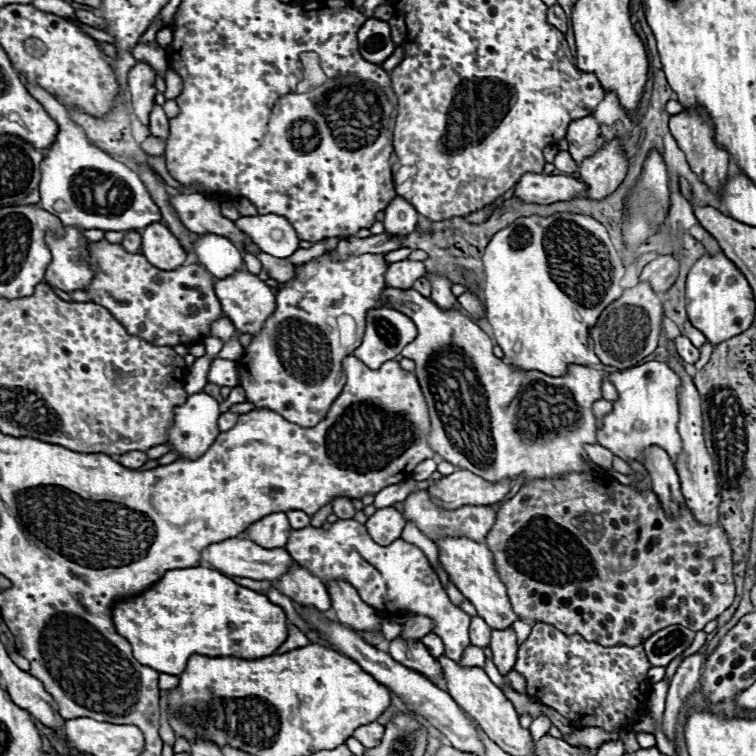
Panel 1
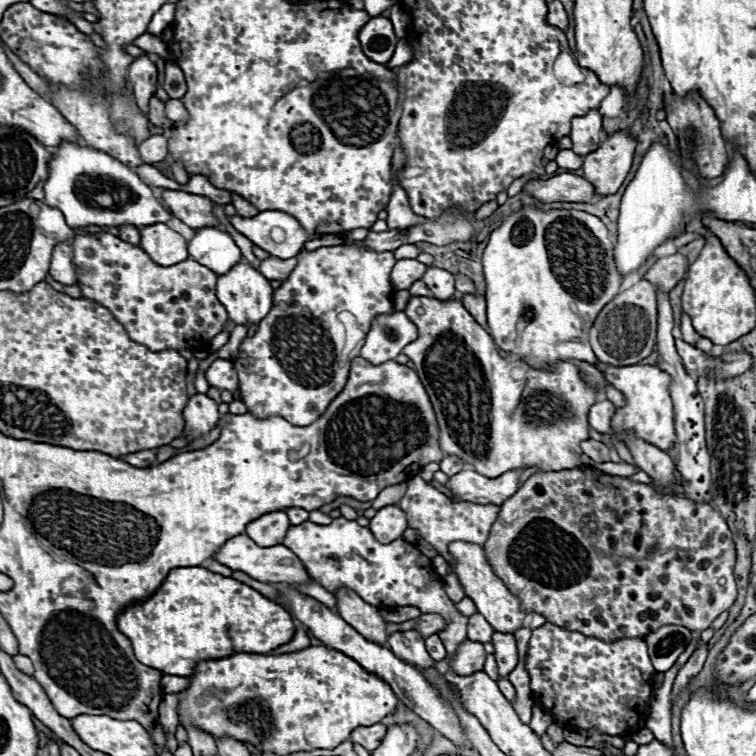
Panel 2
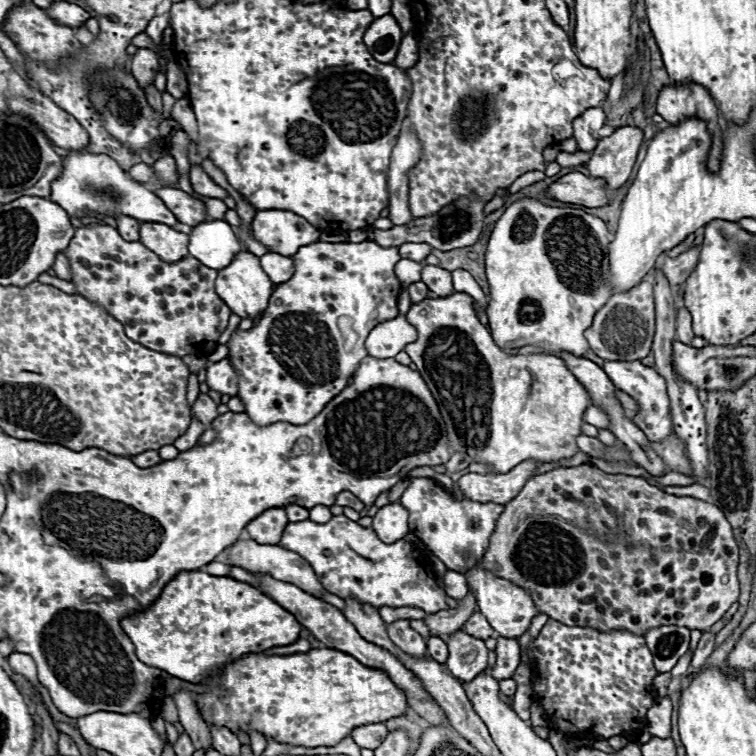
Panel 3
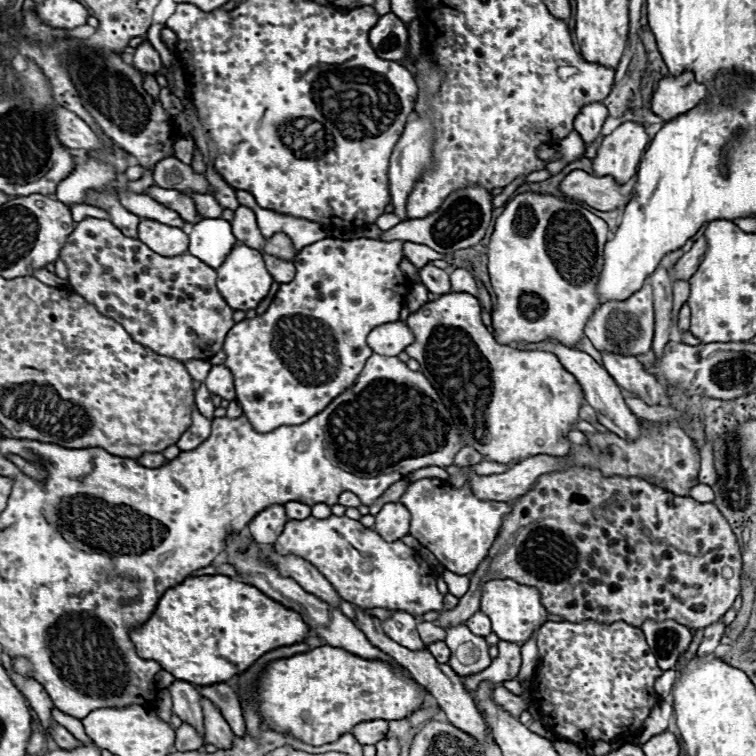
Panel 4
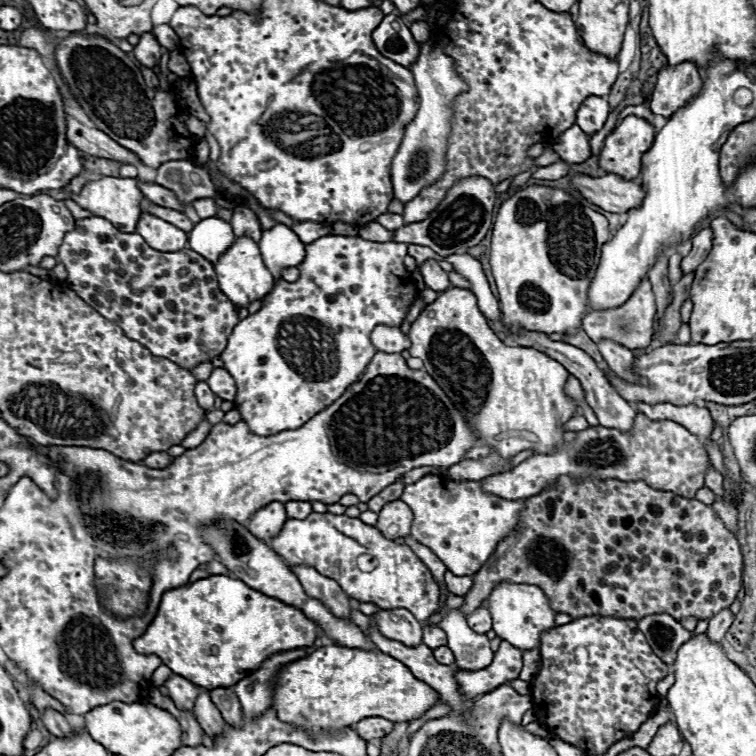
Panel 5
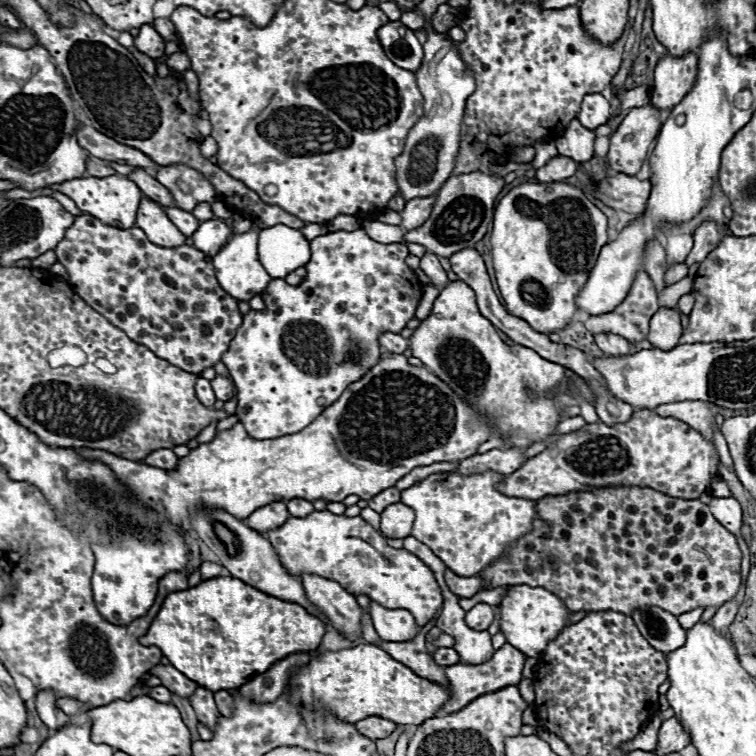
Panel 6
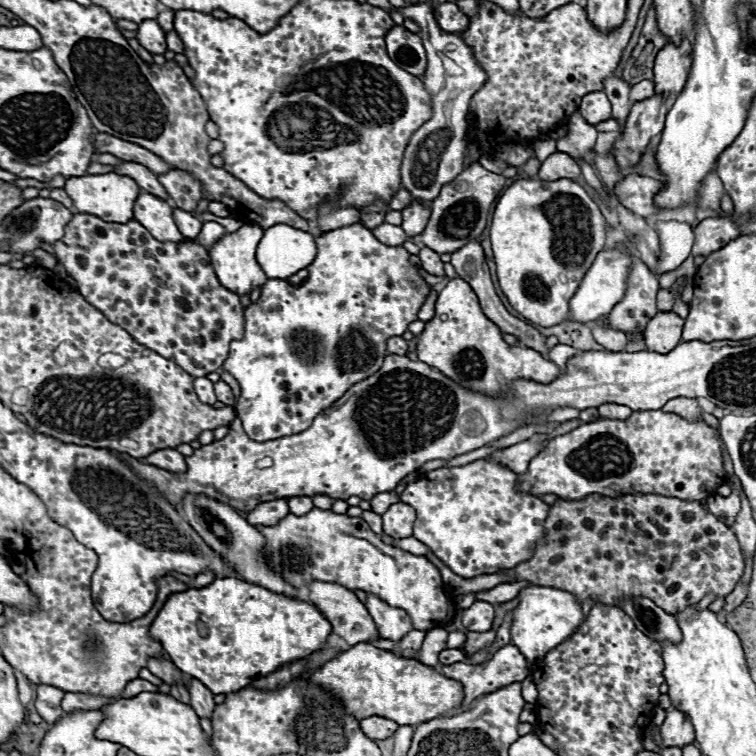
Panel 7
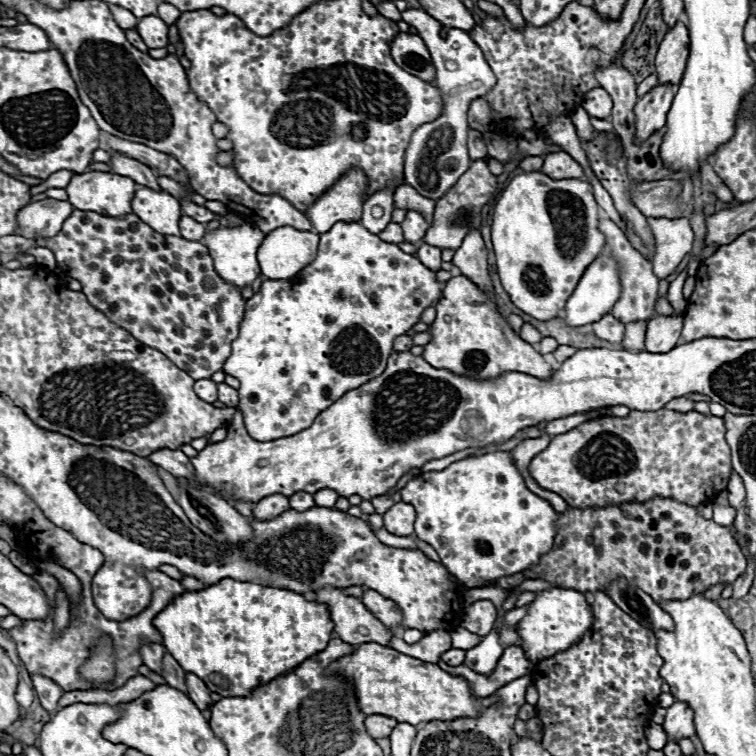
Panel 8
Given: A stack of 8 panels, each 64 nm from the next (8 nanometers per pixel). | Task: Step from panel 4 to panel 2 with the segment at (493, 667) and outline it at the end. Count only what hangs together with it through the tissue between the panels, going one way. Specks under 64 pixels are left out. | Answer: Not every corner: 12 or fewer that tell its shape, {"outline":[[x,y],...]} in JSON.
{"outline":[[494,632],[496,662],[500,678],[518,664],[512,634]]}

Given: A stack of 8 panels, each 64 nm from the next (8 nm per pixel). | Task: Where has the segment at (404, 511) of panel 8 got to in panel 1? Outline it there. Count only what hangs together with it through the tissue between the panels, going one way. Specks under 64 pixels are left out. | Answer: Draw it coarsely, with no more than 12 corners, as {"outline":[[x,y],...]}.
{"outline":[[394,506],[376,510],[366,528],[386,546],[400,538],[404,516]]}

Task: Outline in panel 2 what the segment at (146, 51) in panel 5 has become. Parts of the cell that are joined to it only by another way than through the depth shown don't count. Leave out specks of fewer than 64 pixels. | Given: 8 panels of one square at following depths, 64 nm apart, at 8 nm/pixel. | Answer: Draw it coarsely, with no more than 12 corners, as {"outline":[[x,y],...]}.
{"outline":[[136,56],[128,80],[136,102],[148,112],[148,98],[156,92],[156,64]]}

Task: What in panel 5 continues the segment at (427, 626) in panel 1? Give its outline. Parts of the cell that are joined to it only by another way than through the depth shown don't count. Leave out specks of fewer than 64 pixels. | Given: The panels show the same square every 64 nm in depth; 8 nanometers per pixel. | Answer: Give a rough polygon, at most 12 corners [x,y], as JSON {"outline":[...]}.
{"outline":[[562,476],[474,574],[574,618],[712,618],[742,552],[710,506]]}

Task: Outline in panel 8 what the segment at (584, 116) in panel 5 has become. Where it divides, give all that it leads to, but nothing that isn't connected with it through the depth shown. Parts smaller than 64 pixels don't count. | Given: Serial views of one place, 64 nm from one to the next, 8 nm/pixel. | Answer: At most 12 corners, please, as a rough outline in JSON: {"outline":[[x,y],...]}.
{"outline":[[604,88],[584,94],[582,106],[594,118],[608,118],[612,98]]}

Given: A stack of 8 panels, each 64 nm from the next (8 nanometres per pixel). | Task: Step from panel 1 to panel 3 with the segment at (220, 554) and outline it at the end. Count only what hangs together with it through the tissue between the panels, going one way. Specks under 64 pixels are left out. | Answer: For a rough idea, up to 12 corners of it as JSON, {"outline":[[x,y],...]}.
{"outline":[[236,542],[230,564],[288,580],[320,596],[328,590],[296,552]]}

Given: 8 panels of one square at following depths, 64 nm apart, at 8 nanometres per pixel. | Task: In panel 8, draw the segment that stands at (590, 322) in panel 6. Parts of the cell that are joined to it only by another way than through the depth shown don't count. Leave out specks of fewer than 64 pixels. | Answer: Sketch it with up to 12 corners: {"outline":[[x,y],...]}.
{"outline":[[600,218],[622,294],[612,314],[624,324],[654,314],[658,278],[612,220]]}

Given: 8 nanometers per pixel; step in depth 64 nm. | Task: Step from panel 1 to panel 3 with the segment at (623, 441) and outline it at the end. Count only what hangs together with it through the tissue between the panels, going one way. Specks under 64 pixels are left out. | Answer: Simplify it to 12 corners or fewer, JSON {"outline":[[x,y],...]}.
{"outline":[[606,360],[614,386],[640,410],[630,414],[650,442],[672,432],[664,378],[640,360]]}

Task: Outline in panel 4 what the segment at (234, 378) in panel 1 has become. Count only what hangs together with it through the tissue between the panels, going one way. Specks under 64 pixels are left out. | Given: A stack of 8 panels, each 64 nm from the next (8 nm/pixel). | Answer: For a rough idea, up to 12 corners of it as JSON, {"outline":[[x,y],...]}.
{"outline":[[212,366],[206,388],[224,400],[234,400],[232,372]]}

